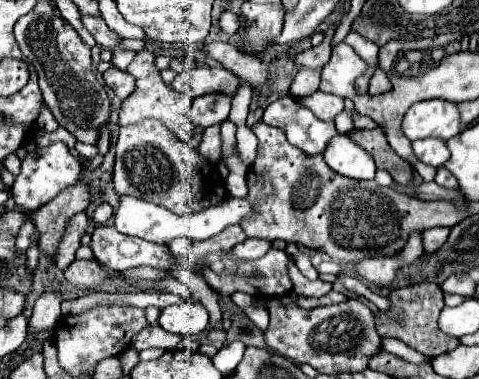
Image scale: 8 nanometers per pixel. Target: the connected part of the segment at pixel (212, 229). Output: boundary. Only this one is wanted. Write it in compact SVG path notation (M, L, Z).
M121 196L119 198L119 208L115 212L115 228L121 234L131 234L131 236L139 236L143 240L151 240L157 244L169 244L173 238L177 236L187 236L189 240L209 240L215 234L223 232L227 226L235 226L241 224L247 218L253 218L253 204L245 198L235 198L229 196L225 202L217 204L217 206L209 206L205 210L193 212L177 216L169 210L165 210L163 206L155 206L153 202L141 200L141 198L133 198L133 196Z

